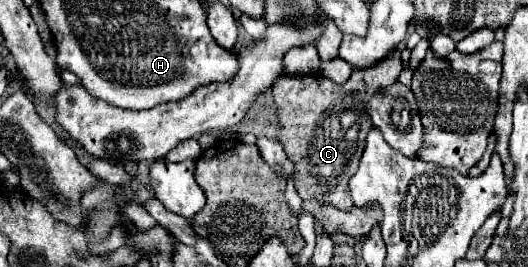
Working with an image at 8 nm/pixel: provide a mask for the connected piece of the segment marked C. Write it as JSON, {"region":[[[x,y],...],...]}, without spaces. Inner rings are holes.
{"region":[[[394,51],[386,61],[380,61],[378,65],[372,65],[368,69],[354,69],[350,79],[344,85],[336,85],[330,79],[322,77],[320,73],[308,73],[300,77],[280,77],[278,83],[272,87],[276,115],[280,133],[278,139],[284,145],[284,151],[288,159],[294,163],[294,185],[296,193],[302,201],[316,199],[324,205],[332,205],[336,209],[348,211],[352,209],[350,193],[346,193],[346,183],[358,169],[358,161],[362,157],[362,149],[366,145],[366,133],[374,129],[374,123],[370,121],[370,115],[362,115],[362,107],[374,97],[374,93],[384,93],[390,85],[398,81],[398,75],[402,73],[402,59],[400,53]]]}

